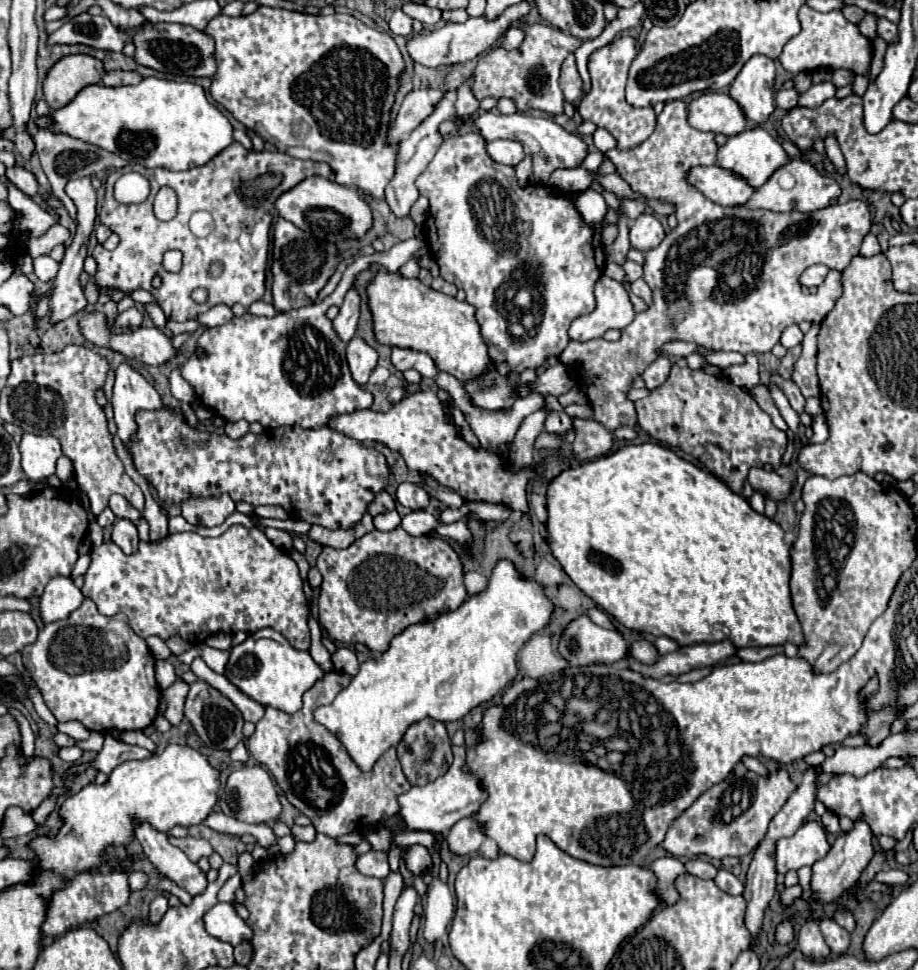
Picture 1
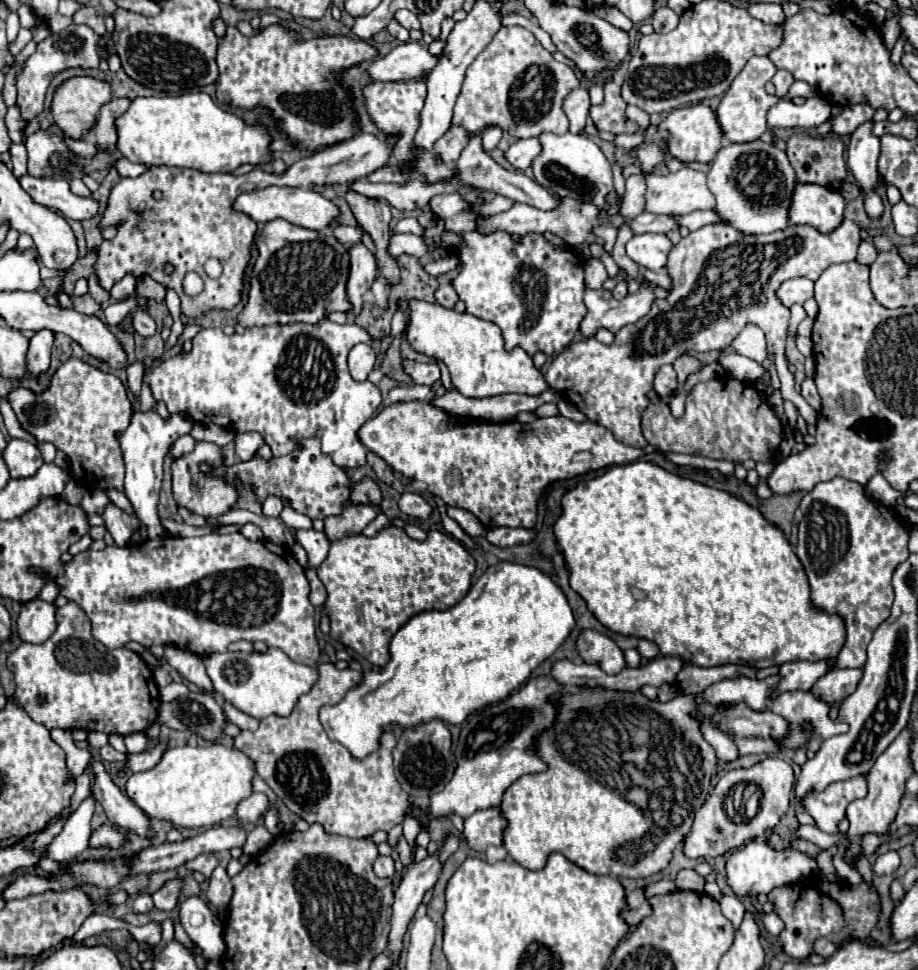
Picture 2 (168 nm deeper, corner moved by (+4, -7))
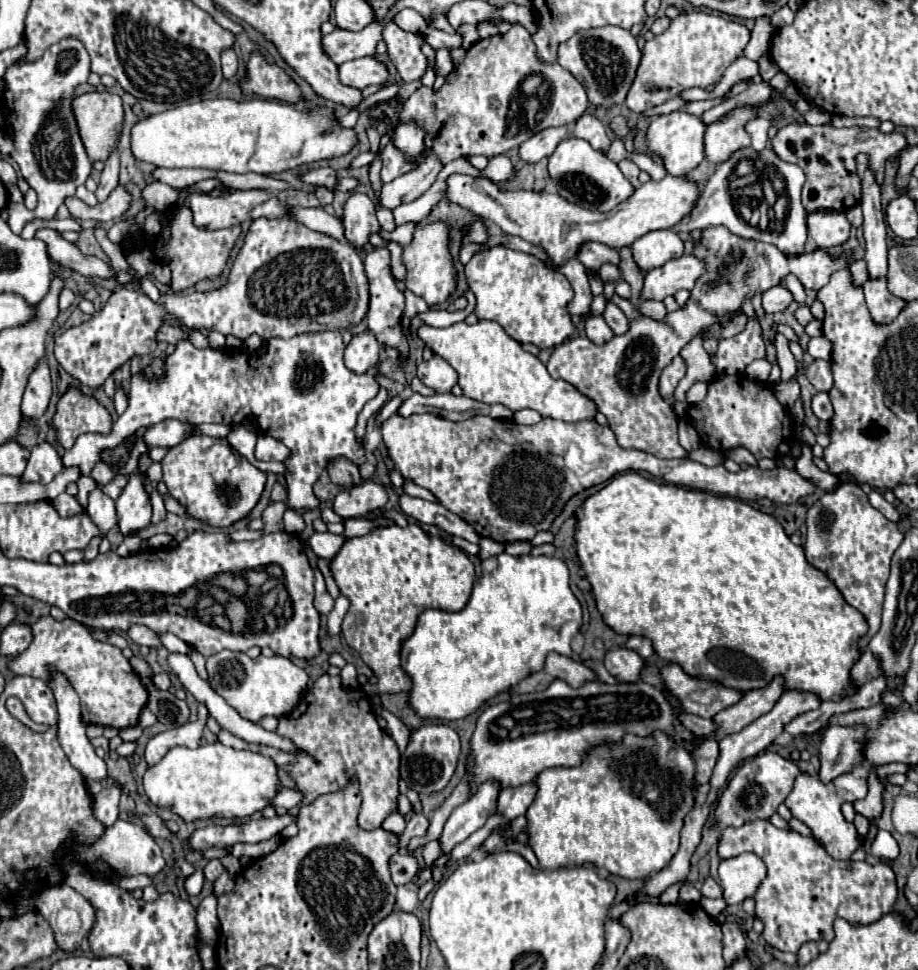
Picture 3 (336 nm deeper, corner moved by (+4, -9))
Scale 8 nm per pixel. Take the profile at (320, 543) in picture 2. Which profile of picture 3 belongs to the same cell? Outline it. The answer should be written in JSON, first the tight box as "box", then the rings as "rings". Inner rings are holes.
{"box":[309,533,345,559],"rings":[[[315,533],[309,539],[309,547],[317,553],[317,557],[323,559],[333,559],[337,555],[337,551],[341,549],[345,537],[343,535],[333,535],[333,533]]]}

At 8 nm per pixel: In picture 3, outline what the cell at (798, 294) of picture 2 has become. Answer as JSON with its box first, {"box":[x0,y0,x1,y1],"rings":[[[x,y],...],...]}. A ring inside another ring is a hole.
{"box":[763,287,793,313],"rings":[[[771,287],[763,293],[763,309],[765,313],[777,313],[777,311],[783,311],[789,303],[793,301],[793,295],[787,287]]]}

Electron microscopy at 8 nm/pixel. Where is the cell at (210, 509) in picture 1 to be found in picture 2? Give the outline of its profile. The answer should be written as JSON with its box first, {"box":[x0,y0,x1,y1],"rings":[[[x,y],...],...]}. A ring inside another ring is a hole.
{"box":[173,441,237,517],"rings":[[[197,441],[197,447],[193,453],[183,455],[173,461],[173,495],[179,507],[185,507],[197,515],[203,517],[219,517],[227,513],[235,503],[237,503],[237,489],[231,485],[225,485],[223,479],[219,477],[207,477],[199,471],[199,463],[209,463],[211,467],[217,467],[223,463],[221,449],[215,443],[207,441]]]}

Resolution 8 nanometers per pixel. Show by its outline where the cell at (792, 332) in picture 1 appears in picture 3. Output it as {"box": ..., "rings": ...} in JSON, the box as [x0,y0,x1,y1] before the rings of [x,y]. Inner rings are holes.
{"box":[807,337,831,361],"rings":[[[813,337],[813,339],[809,341],[807,353],[813,355],[815,359],[825,359],[825,361],[829,361],[829,359],[831,359],[831,341],[825,339],[825,337]]]}

